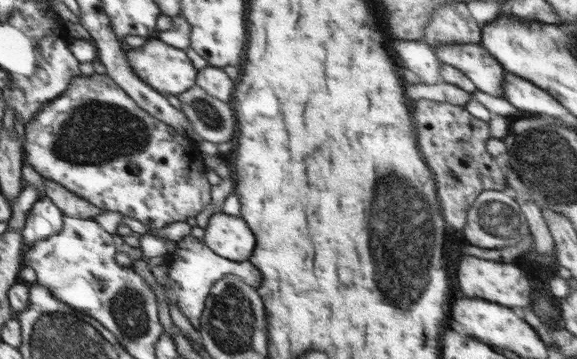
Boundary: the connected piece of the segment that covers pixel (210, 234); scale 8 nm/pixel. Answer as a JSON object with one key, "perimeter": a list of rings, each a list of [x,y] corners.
{"perimeter":[[[223,212],[212,215],[203,240],[213,252],[231,260],[248,260],[256,247],[244,219]]]}

